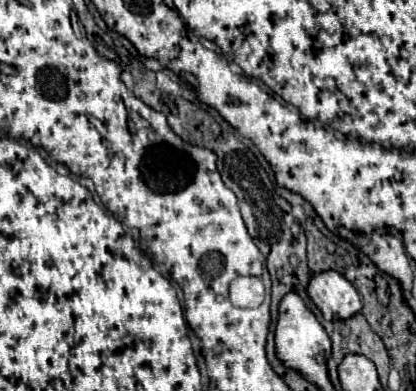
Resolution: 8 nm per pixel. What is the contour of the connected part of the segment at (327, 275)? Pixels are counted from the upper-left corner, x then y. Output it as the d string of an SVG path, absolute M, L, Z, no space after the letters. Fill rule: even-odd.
M323 271L313 275L307 289L325 319L349 319L363 309L361 295L341 273Z

